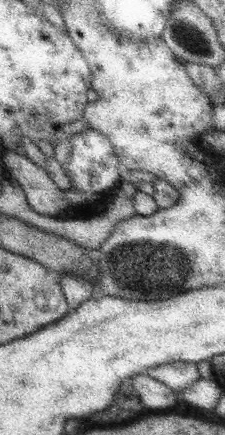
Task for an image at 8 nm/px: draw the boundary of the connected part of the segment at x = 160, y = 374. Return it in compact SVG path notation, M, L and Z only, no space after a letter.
M182 361L155 366L145 373L150 378L166 384L174 393L182 393L184 389L192 387L201 378L197 363Z

